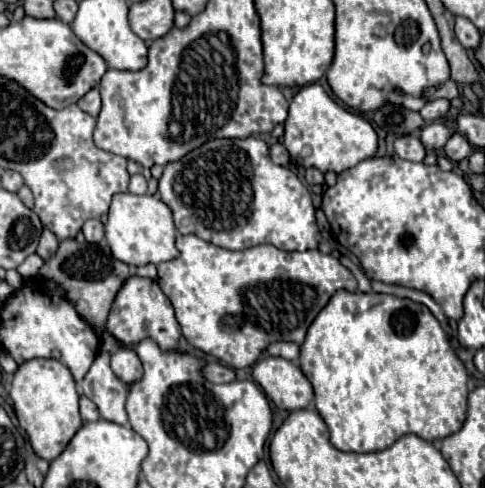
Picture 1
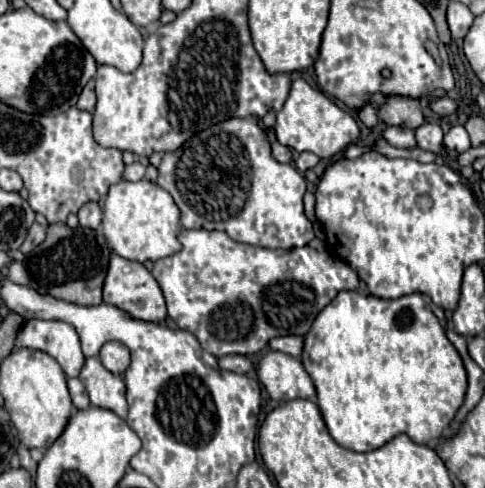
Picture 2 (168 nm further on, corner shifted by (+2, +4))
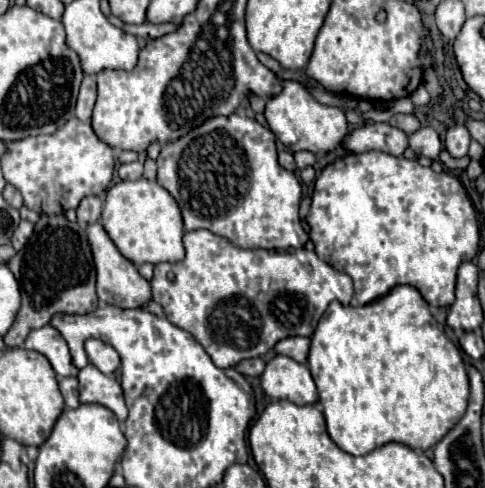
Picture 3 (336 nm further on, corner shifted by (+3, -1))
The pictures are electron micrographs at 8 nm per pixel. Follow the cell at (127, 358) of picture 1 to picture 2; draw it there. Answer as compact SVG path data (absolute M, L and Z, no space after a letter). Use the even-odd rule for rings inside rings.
M109 341L101 347L99 351L99 359L101 363L115 375L123 375L125 369L129 367L129 349L123 343L117 341Z

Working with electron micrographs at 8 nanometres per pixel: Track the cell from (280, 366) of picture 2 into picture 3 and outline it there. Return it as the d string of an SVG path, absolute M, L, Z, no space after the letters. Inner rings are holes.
M274 356L260 376L260 384L270 398L290 400L294 404L318 402L316 384L310 370L288 356Z

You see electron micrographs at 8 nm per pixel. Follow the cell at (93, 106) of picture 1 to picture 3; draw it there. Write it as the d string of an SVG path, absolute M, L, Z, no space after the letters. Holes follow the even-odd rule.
M84 76L76 104L76 116L88 122L94 110L94 102L96 102L96 76Z

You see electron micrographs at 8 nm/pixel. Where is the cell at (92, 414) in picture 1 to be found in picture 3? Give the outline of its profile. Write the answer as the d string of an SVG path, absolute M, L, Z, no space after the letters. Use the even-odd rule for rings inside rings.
M60 376L58 384L60 384L60 392L64 396L66 408L78 408L80 406L80 400L78 400L78 380Z

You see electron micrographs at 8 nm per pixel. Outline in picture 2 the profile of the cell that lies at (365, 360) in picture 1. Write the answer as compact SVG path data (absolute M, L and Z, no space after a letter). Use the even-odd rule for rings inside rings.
M341 291L319 315L317 319L313 321L313 327L311 331L305 335L305 349L303 349L303 367L307 369L307 373L311 375L313 383L315 383L315 389L317 389L317 405L323 413L323 419L325 419L325 425L331 433L331 437L345 449L351 449L351 451L373 451L381 445L385 445L387 441L391 441L395 435L399 433L405 433L409 435L415 443L431 443L433 439L441 437L443 429L449 427L449 423L453 421L457 409L463 405L463 399L465 399L465 391L467 391L467 373L465 373L465 367L463 367L463 361L457 353L457 349L451 345L451 341L447 339L443 327L439 325L437 317L433 315L431 307L425 303L423 295L421 293L409 293L409 295L403 295L399 299L379 299L379 297L373 297L373 295L361 295L357 291Z

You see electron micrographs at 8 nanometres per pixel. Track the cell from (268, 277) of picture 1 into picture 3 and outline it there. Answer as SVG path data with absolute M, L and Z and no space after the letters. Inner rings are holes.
M208 230L186 232L182 240L186 248L184 260L154 266L154 278L150 280L152 298L162 306L166 318L174 326L194 336L194 340L208 352L218 368L230 368L240 360L264 356L270 348L274 348L276 342L284 338L312 336L320 316L326 312L332 300L340 300L346 306L354 298L352 278L344 272L338 272L320 260L316 252L306 248L242 250Z

